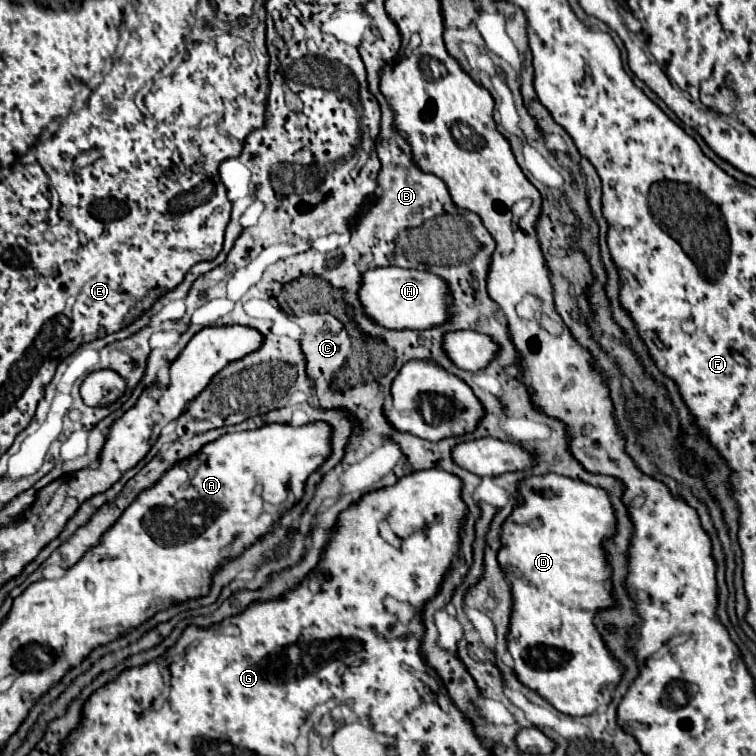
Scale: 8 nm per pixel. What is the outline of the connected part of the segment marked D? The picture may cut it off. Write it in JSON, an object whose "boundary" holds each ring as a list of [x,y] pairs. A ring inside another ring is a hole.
{"boundary":[[[556,474],[530,476],[520,484],[520,494],[524,498],[524,504],[514,508],[512,516],[506,520],[506,524],[502,528],[502,548],[498,552],[498,562],[500,562],[502,570],[506,572],[508,582],[512,584],[512,598],[514,598],[512,618],[510,618],[510,632],[508,632],[508,652],[514,658],[514,672],[520,678],[522,684],[536,690],[558,712],[568,714],[568,716],[590,716],[598,708],[604,708],[604,706],[610,704],[612,694],[614,694],[616,686],[620,684],[620,680],[624,676],[624,666],[620,664],[618,658],[612,656],[612,652],[604,644],[604,638],[602,638],[602,634],[598,632],[598,628],[594,626],[594,620],[592,620],[598,612],[610,610],[610,608],[616,606],[616,598],[612,594],[612,568],[610,568],[610,562],[608,562],[606,550],[604,550],[604,540],[612,540],[616,536],[616,512],[612,508],[610,496],[608,496],[608,492],[604,488],[592,486],[592,484],[584,482],[584,480],[572,480],[568,476],[556,476]]]}

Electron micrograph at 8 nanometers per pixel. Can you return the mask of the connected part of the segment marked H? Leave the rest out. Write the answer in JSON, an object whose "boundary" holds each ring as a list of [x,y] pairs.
{"boundary":[[[376,268],[362,276],[360,300],[366,314],[388,330],[428,330],[452,320],[450,306],[454,304],[448,282],[426,270],[410,268]]]}

